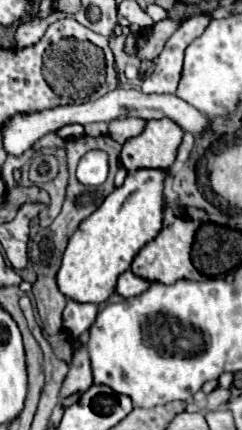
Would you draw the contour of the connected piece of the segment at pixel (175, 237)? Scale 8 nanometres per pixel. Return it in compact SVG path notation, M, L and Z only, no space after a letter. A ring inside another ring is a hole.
M164 207L164 226L160 230L158 236L148 242L134 258L130 270L148 280L148 282L162 282L162 284L174 284L178 280L200 280L198 270L192 266L190 262L190 246L194 240L196 229L201 225L202 220L209 220L209 215L201 209L189 207L186 213L183 213L183 218L167 213ZM188 217L188 218L186 218ZM196 221L196 222L194 222Z

